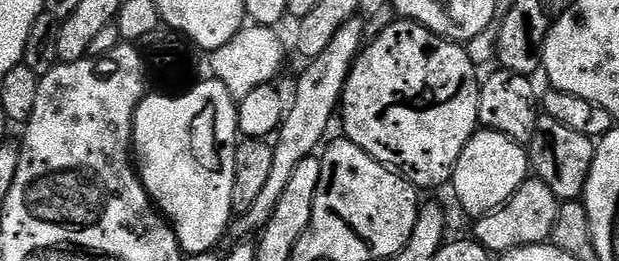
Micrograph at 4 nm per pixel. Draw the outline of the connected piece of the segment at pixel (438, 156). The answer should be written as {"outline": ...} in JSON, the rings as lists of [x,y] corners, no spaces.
{"outline":[[[448,40],[385,41],[370,41],[352,65],[339,107],[339,122],[345,125],[344,137],[418,188],[441,186],[444,182],[446,185],[453,177],[453,169],[467,140],[479,129],[481,82],[477,78],[478,67],[473,65],[464,45]]]}

